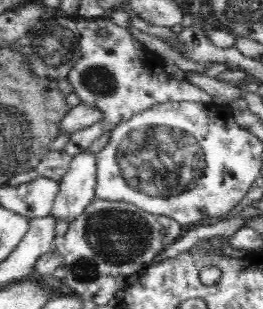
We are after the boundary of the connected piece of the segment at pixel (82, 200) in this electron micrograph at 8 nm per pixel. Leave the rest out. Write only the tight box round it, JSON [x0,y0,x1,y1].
[51,149,98,222]

